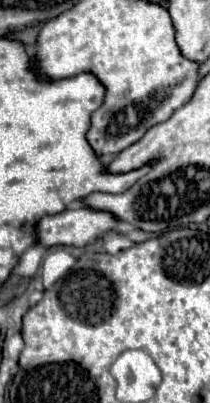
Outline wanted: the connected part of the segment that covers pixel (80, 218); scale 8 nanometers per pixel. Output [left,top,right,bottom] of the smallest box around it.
[36,205,118,247]

